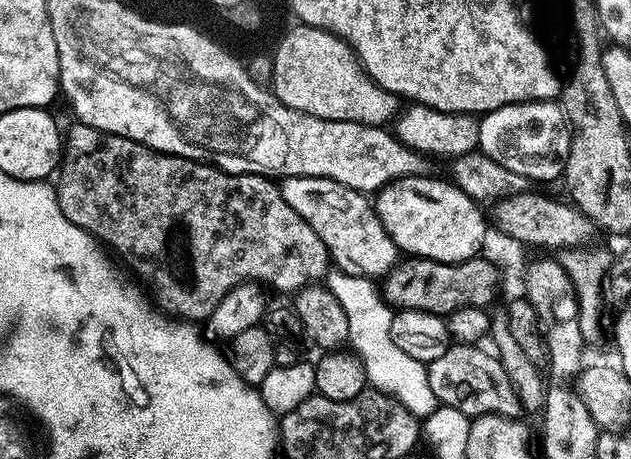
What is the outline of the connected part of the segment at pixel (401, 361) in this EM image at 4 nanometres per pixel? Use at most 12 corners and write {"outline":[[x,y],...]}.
{"outline":[[329,271],[368,383],[429,416],[427,367],[390,338],[375,279]]}

